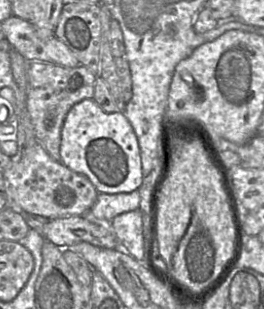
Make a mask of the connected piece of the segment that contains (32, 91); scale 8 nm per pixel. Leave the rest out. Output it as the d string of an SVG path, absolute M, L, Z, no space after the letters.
M31 61L27 71L26 107L34 127L37 144L54 160L60 160L61 130L70 109L77 103L92 99L97 75L79 65L63 67L50 62Z

